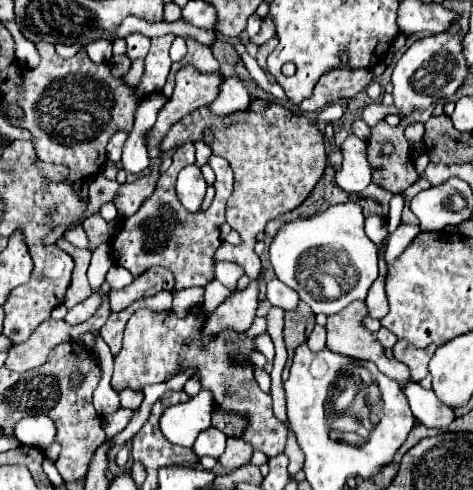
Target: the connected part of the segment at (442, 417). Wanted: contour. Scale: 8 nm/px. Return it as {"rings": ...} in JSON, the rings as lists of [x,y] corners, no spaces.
{"rings":[[[408,380],[404,394],[408,398],[408,404],[416,416],[416,420],[420,420],[424,426],[428,428],[448,428],[454,422],[454,412],[448,406],[442,406],[442,402],[438,402],[436,394],[432,390],[422,388],[418,382]]]}

